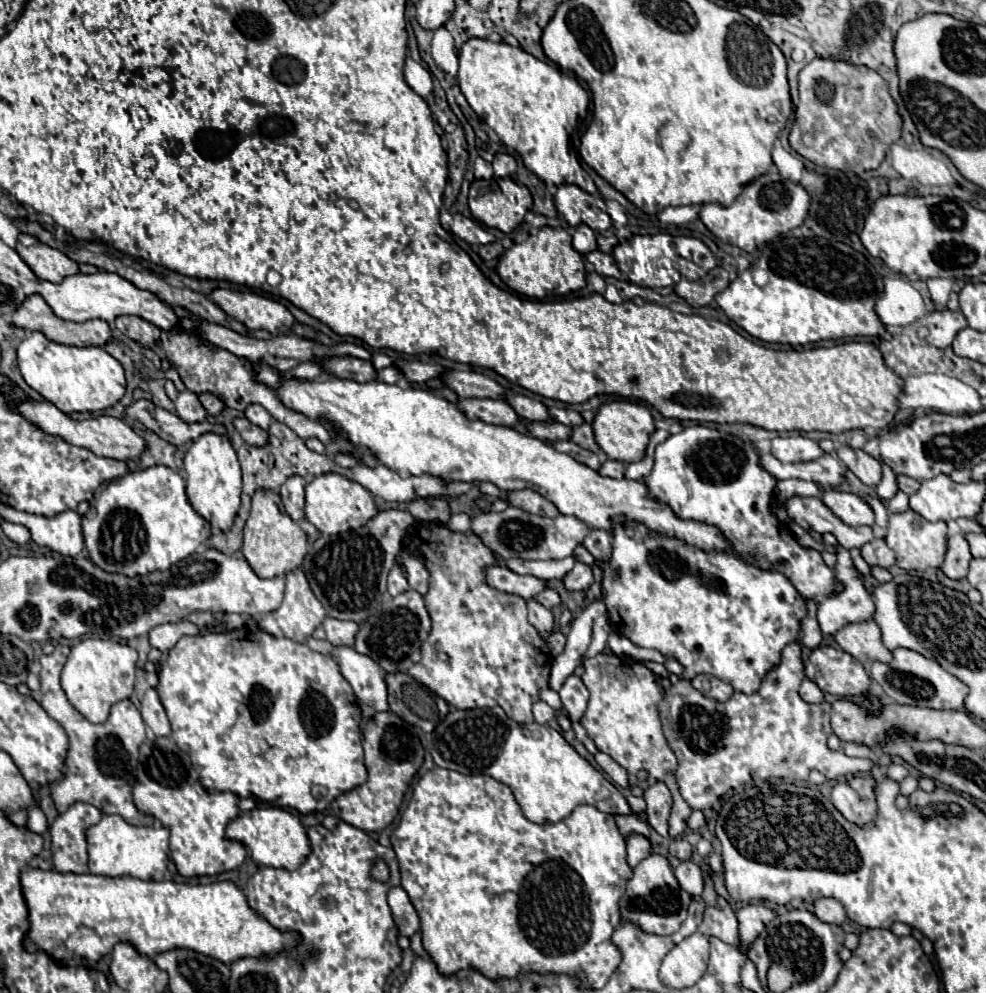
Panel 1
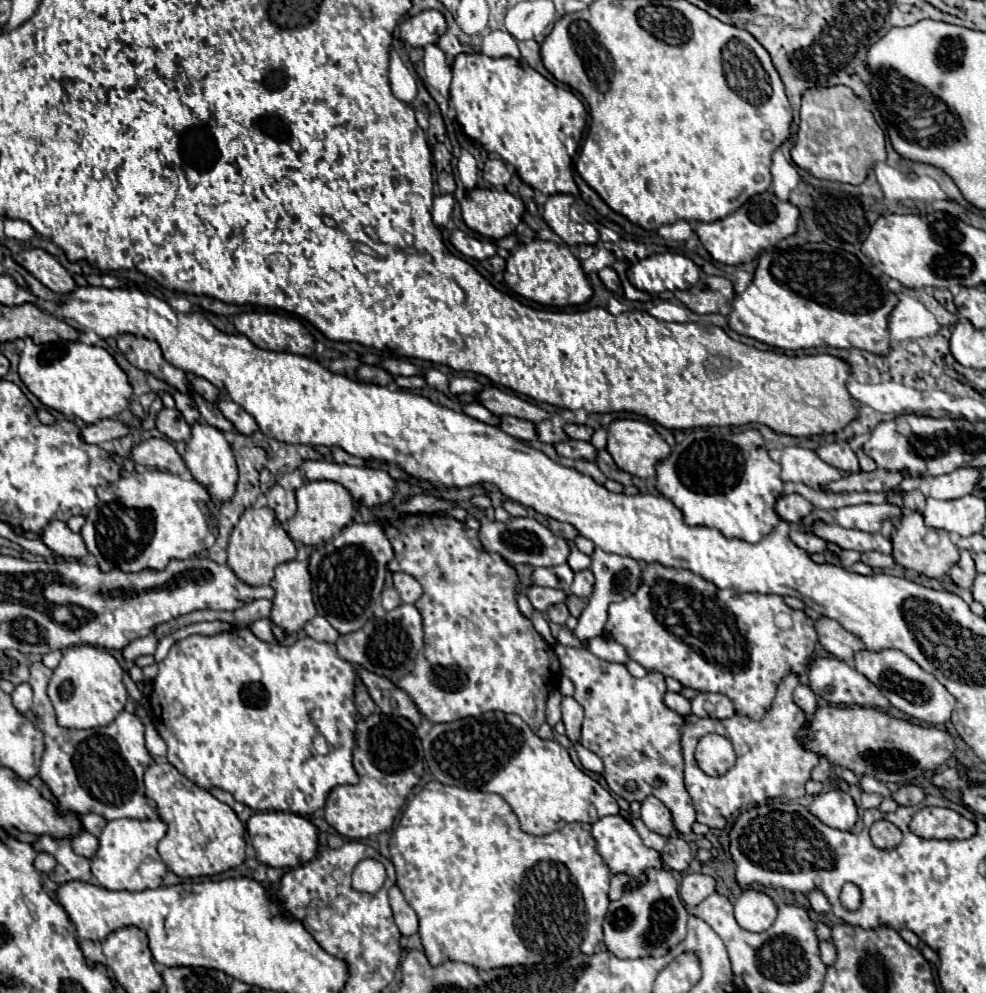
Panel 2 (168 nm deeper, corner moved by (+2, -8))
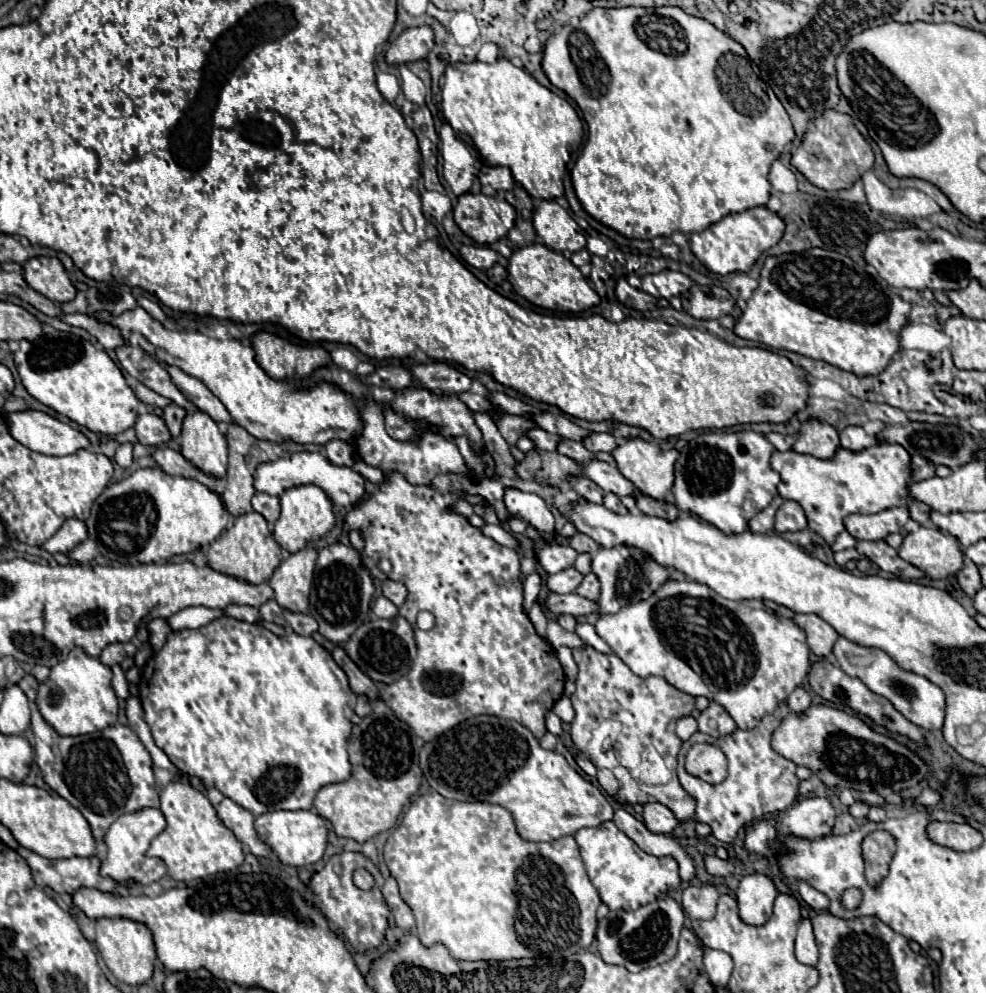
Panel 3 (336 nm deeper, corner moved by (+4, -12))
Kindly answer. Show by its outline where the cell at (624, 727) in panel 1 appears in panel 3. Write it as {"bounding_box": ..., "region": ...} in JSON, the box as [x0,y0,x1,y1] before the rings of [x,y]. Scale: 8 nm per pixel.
{"bounding_box":[571,648,695,822],"region":[[[577,648],[573,658],[579,674],[575,680],[575,720],[571,722],[571,736],[579,750],[587,752],[589,760],[597,766],[599,784],[619,804],[659,802],[671,808],[679,822],[691,820],[695,800],[681,788],[675,772],[681,748],[675,724],[679,718],[691,714],[695,698],[683,694],[663,678],[639,678],[621,658],[601,654],[593,648]]]}

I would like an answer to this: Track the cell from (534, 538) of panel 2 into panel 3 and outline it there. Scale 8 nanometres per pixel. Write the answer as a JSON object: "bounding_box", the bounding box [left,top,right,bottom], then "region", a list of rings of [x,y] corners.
{"bounding_box":[533,542,577,574],"region":[[[535,542],[533,552],[537,556],[537,562],[543,566],[547,574],[555,574],[559,570],[573,566],[577,558],[577,552],[571,546],[557,546],[547,542]]]}

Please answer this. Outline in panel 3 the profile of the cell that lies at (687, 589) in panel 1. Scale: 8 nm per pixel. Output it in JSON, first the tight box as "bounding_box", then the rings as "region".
{"bounding_box":[595,578,811,730],"region":[[[669,578],[651,598],[621,608],[617,614],[599,616],[595,630],[633,674],[641,678],[661,676],[689,696],[705,696],[707,700],[719,702],[743,730],[755,728],[763,716],[771,714],[779,702],[801,686],[811,666],[805,632],[791,618],[777,616],[763,608],[749,608],[747,602],[719,598],[705,584],[691,580]]]}

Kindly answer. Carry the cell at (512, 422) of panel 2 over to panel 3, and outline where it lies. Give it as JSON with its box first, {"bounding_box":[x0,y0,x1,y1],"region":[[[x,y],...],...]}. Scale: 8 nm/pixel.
{"bounding_box":[525,428,559,452],"region":[[[531,428],[525,432],[525,436],[535,444],[535,448],[549,450],[549,452],[553,452],[557,448],[557,442],[559,442],[559,436],[553,436],[553,434],[545,432],[543,428]]]}

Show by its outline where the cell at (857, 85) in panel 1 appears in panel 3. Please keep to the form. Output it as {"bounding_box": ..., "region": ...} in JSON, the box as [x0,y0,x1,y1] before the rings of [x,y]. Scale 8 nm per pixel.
{"bounding_box":[791,108,873,190],"region":[[[827,108],[827,112],[813,120],[813,130],[805,132],[801,146],[795,150],[791,158],[791,166],[795,166],[811,184],[823,190],[851,188],[869,168],[873,168],[873,164],[873,148],[855,128],[853,118],[833,108]]]}

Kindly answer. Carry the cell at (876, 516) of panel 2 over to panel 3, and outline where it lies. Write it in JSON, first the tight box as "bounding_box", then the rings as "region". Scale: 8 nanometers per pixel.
{"bounding_box":[845,506,909,540],"region":[[[905,506],[887,508],[877,514],[851,514],[847,516],[845,528],[855,540],[883,540],[891,532],[899,532],[901,524],[909,518],[909,510]]]}

